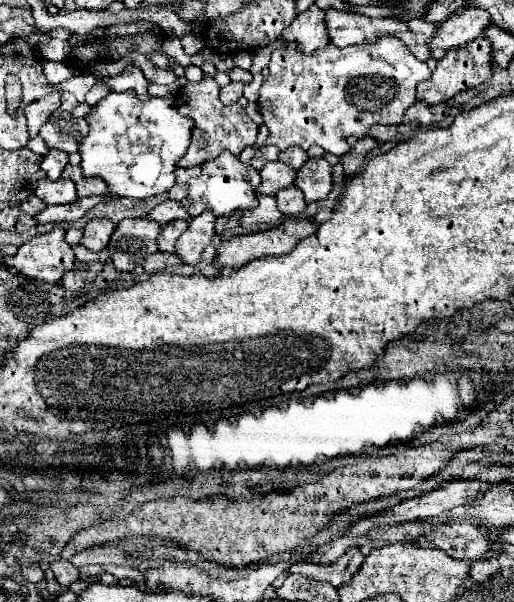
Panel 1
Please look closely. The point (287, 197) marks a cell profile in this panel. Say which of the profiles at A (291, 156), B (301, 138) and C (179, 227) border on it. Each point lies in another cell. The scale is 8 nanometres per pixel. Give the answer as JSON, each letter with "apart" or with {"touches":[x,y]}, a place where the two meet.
{"A":"apart","B":"apart","C":"apart"}

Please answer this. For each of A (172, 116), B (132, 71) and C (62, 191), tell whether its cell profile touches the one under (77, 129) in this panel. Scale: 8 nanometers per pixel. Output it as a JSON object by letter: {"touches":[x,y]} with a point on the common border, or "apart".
{"A":{"touches":[83,136]},"B":"apart","C":"apart"}

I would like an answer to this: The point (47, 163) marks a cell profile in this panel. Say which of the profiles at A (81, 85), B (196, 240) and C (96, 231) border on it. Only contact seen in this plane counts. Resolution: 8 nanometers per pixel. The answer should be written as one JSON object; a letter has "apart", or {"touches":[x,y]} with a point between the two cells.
{"A":"apart","B":"apart","C":"apart"}

